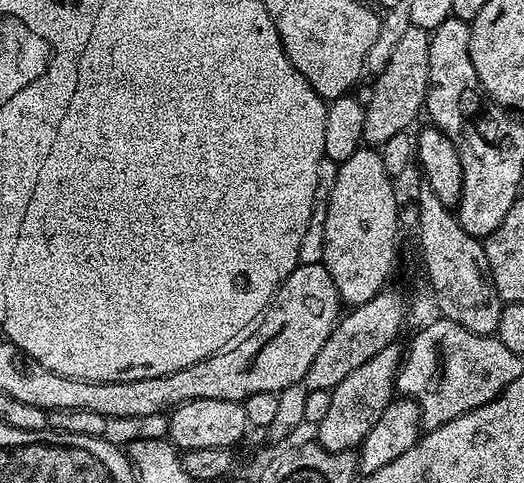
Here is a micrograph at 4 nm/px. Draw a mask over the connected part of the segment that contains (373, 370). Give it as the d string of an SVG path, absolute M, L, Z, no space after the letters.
M393 343L378 351L373 358L360 367L354 368L350 374L330 390L330 407L326 416L315 426L315 440L331 453L345 453L355 450L370 435L370 427L382 419L382 411L394 399L396 388L396 372L400 369L402 349Z

